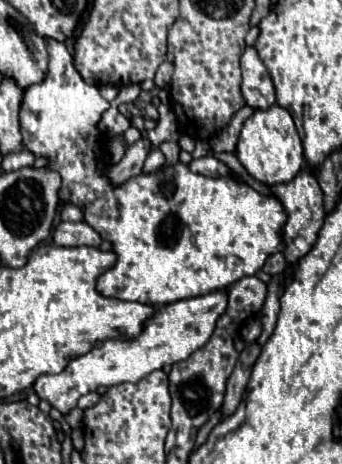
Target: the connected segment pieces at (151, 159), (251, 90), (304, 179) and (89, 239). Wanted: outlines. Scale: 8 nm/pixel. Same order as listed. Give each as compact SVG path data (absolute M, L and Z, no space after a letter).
M154 148L154 150L150 152L150 156L146 158L144 172L156 172L162 164L164 164L164 154L162 154L158 148Z
M246 48L242 54L242 96L252 110L268 110L276 104L274 86L266 66L258 58L254 48Z
M302 170L294 180L272 186L272 192L282 202L284 212L288 216L284 224L284 244L286 244L284 256L286 256L288 266L296 266L298 260L306 256L306 252L310 252L310 248L314 246L314 240L318 238L318 228L322 228L322 220L324 220L322 190L318 188L316 176L310 170Z
M60 222L54 230L54 244L58 246L100 246L100 234L86 222Z

